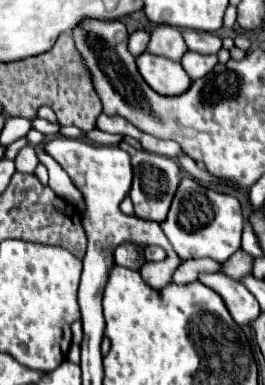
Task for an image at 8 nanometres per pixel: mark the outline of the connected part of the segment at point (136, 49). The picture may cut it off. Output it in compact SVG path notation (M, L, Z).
M135 31L129 37L129 51L131 51L131 55L133 57L139 57L141 53L145 53L149 39L151 39L151 33L149 31Z

